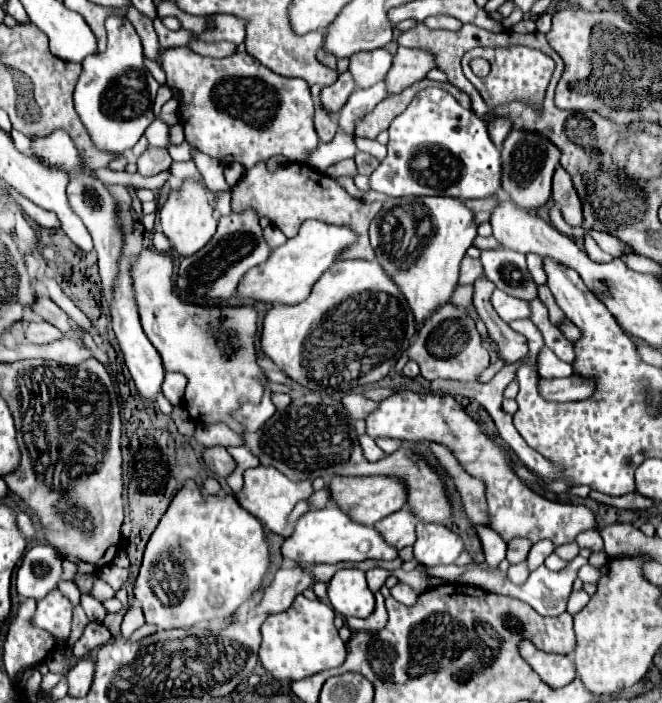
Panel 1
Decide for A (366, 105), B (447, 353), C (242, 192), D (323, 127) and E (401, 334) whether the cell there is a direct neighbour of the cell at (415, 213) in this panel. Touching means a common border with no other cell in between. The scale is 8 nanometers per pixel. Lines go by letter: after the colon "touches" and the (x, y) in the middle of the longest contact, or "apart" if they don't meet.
A: apart
B: touches (434, 313)
C: touches (368, 232)
D: apart
E: touches (399, 291)

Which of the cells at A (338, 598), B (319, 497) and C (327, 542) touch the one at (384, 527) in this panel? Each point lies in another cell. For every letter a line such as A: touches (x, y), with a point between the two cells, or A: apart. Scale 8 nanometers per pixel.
A: apart
B: apart
C: touches (384, 539)

